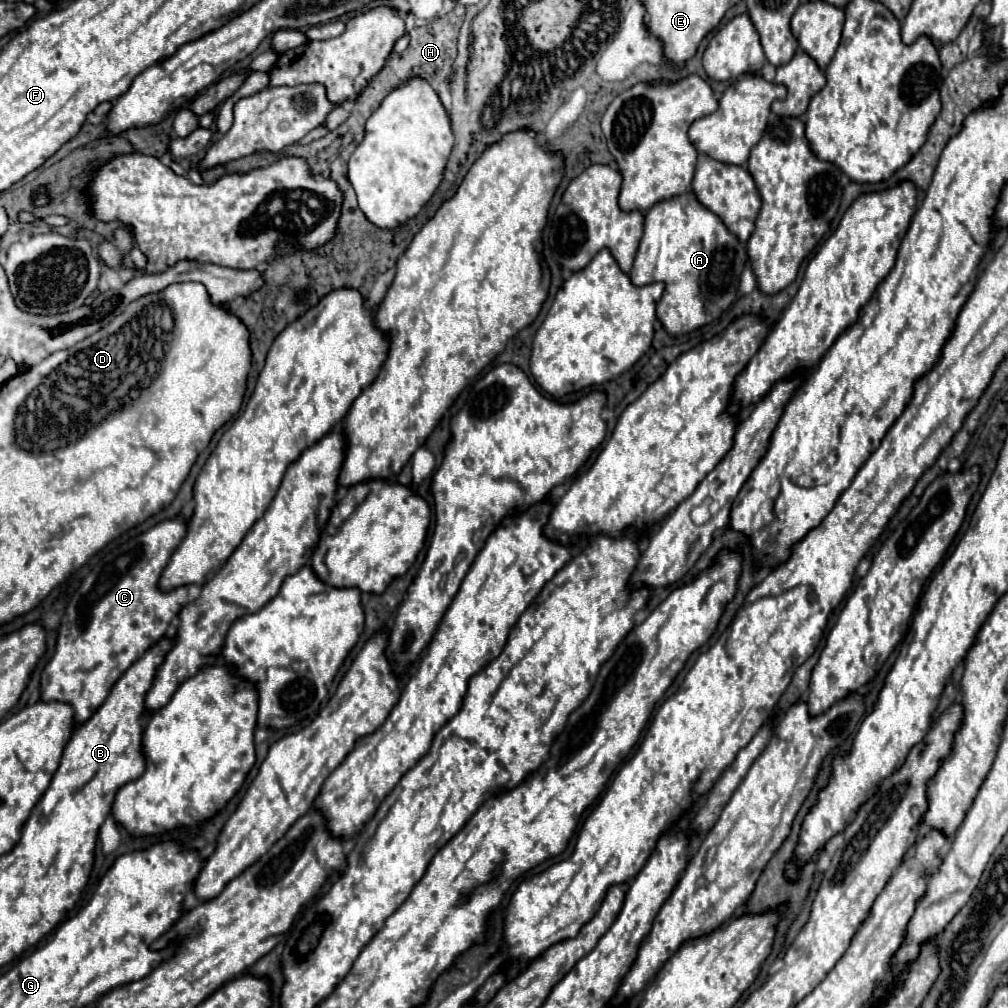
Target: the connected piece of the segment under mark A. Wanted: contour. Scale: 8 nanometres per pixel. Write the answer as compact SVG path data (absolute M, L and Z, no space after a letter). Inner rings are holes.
M689 191L659 201L645 213L645 233L641 237L639 251L629 277L635 285L647 285L655 281L665 283L665 293L657 305L657 317L669 335L681 335L711 323L735 301L739 275L745 263L747 263L747 249L743 247L743 243L725 227L721 217L703 207L697 201L695 193Z

